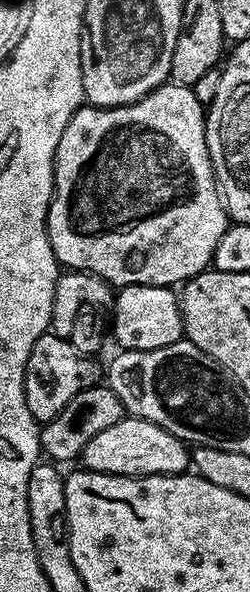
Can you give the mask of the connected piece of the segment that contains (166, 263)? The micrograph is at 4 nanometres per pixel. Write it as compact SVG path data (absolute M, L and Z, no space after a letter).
M172 81L147 92L143 98L130 103L128 107L83 105L73 114L71 121L67 121L67 129L63 129L63 137L59 137L59 149L55 149L53 200L49 203L49 212L45 222L51 249L62 268L97 275L114 288L120 289L131 285L173 287L195 277L212 264L215 245L219 245L219 237L223 237L225 228L230 226L231 220L225 210L225 200L221 194L221 188L217 186L217 178L207 149L206 114L206 108L199 101L199 97L195 97L192 87L184 87Z

